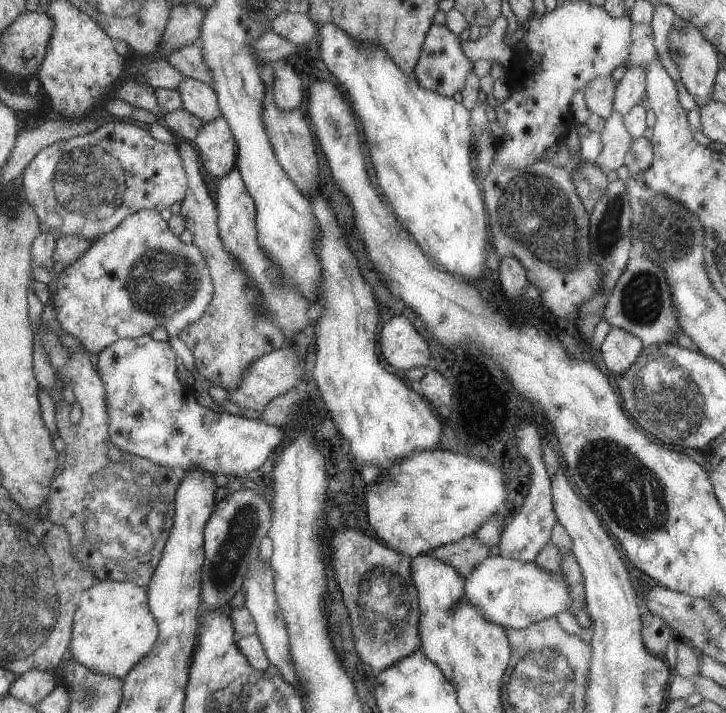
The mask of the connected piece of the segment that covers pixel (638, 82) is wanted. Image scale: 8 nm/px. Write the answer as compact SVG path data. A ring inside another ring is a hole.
M631 65L625 67L622 79L616 83L613 94L612 110L619 114L627 114L635 105L639 105L639 100L643 98L645 92L645 68L643 65Z

